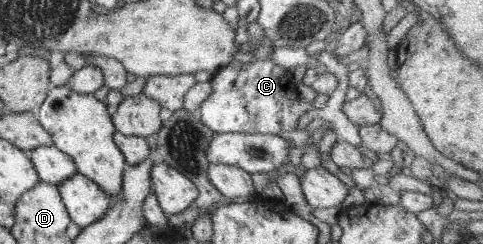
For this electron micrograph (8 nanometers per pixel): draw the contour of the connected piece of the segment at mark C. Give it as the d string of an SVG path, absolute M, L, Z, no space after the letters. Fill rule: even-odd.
M271 60L248 63L233 62L210 79L212 93L199 109L199 116L214 133L270 134L294 130L298 119L310 105L298 98L297 82L287 68Z

